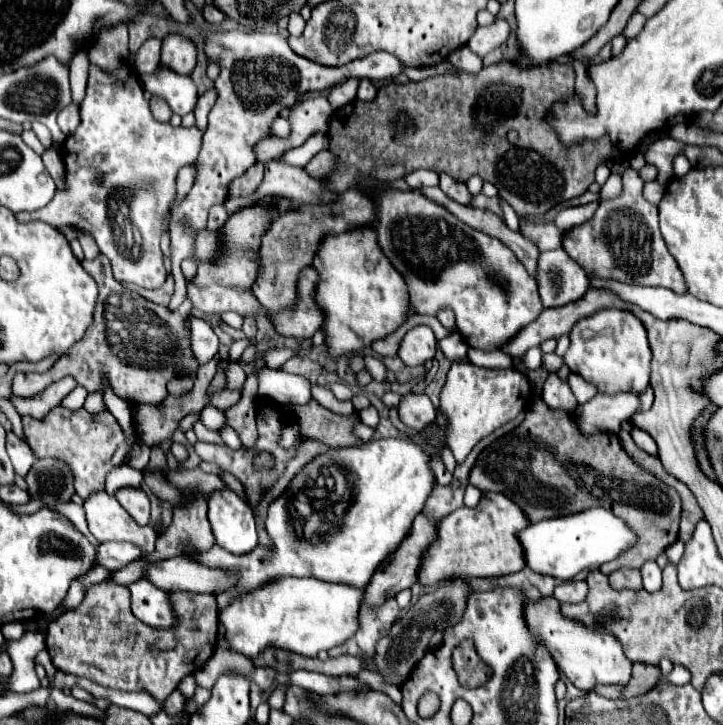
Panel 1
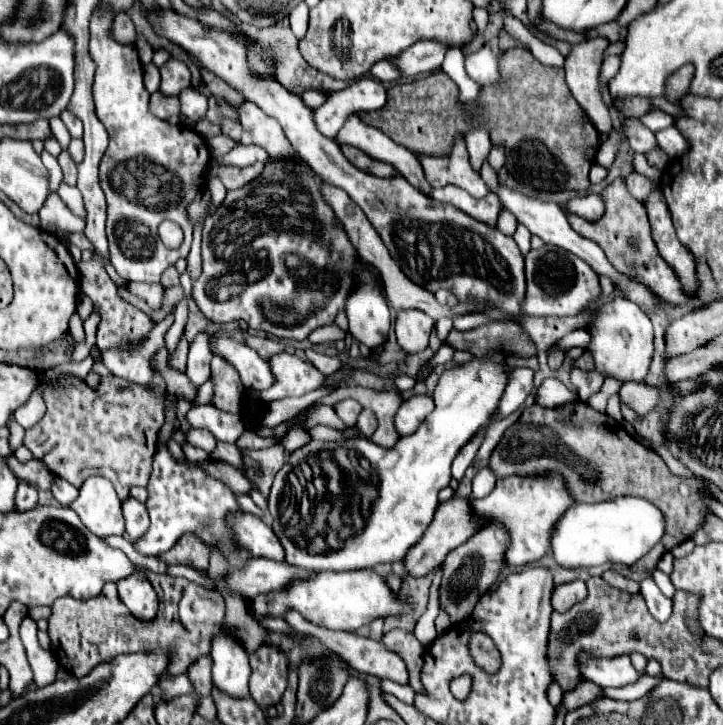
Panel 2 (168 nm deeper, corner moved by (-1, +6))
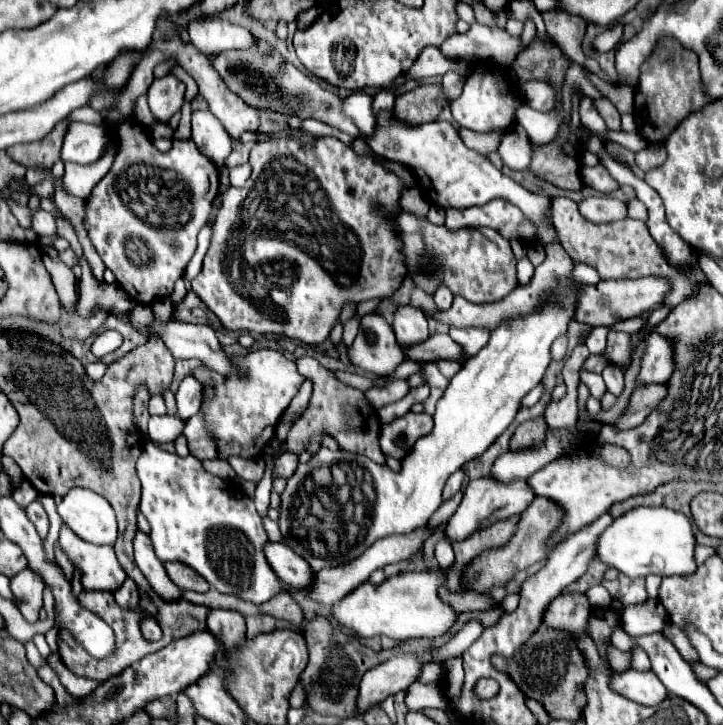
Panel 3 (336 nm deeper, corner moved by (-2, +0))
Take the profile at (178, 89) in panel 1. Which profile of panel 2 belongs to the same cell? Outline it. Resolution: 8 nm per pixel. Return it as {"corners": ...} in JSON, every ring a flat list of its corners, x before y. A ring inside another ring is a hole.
{"corners":[[188,86,180,92,180,112,186,118,198,122,202,116,206,116,206,110,208,110,208,98,200,90]]}

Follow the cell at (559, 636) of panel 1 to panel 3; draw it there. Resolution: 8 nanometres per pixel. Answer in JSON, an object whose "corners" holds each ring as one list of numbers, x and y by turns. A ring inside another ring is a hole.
{"corners":[[625,670,621,674,613,674,611,688,619,690,625,698,631,698,643,706,659,706,663,700,669,698,667,688,663,682,655,676,653,670,637,672,637,670]]}

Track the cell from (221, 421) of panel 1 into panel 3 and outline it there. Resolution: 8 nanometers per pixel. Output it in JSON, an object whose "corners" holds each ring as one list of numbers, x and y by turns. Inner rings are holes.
{"corners":[[151,416,149,420,149,436,155,442,173,442,183,434,183,422,175,416]]}

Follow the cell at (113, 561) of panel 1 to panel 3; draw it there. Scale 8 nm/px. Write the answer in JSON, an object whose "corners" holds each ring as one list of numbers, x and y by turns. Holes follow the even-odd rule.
{"corners":[[147,442,143,444,143,454,137,460,137,474,141,480,143,496,141,496,141,512,151,524,151,542,155,546,155,554,161,562,181,562,193,568,199,576,203,576,211,588,221,594,233,594,241,600,253,604,265,604,279,592,283,592,283,584,269,566,263,548,269,542,267,532,263,528,263,520,255,510,253,498,239,490,239,486,231,480,217,478,209,474,203,464,193,456,177,456,161,450,159,446]]}

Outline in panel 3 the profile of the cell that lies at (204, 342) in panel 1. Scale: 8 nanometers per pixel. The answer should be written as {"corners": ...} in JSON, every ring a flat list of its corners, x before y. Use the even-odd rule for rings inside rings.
{"corners":[[191,374,185,376,179,390,175,392,175,402,177,402,177,418,181,422,187,422,191,416,195,416,199,412,201,386,195,378,191,378]]}

